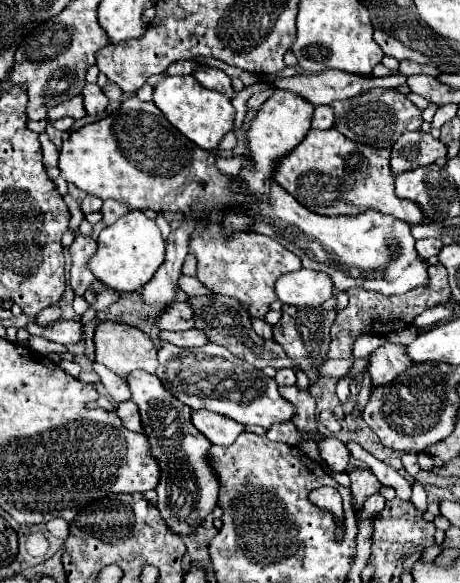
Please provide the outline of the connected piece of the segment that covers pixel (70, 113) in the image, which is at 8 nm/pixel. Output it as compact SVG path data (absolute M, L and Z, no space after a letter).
M76 95L56 107L52 107L48 111L48 121L54 123L56 119L62 119L62 117L74 117L74 119L82 119L86 115L84 107L82 107L82 95Z

